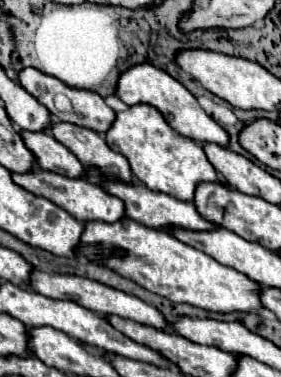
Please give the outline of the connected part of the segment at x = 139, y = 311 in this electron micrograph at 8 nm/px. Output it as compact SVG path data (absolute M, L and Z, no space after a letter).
M35 270L31 274L31 288L43 296L49 296L49 298L57 298L57 300L71 300L103 318L107 316L121 316L121 318L127 318L127 320L133 320L137 324L145 324L145 326L153 326L157 330L171 330L167 318L151 304L139 300L137 296L131 296L131 294L125 294L121 290L115 290L111 286L105 286L105 284L99 284L95 280L89 280L89 278L79 278L79 276L59 276L59 274L47 274L47 272L41 272L41 270Z

